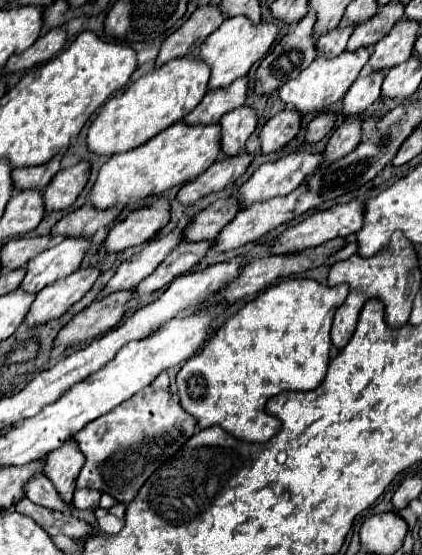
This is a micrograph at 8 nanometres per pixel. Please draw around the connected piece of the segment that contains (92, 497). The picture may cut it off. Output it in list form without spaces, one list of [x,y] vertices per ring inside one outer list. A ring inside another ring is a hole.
[[[76,489],[72,505],[76,509],[96,509],[100,501],[100,491],[94,489]]]

